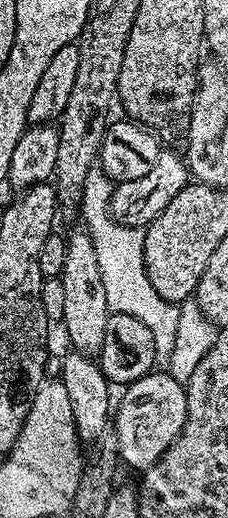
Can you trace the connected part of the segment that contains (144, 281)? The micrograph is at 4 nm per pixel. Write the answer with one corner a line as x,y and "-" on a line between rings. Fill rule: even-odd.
94,168
86,176
84,191
78,211
85,218
86,229
98,256
98,272
102,274
102,288
106,290
106,304
114,314
138,316
154,336
157,359
167,359
178,331
180,307
168,302
150,284
150,276
144,263
144,230
134,226
121,226
112,218
112,192
114,183
104,171

